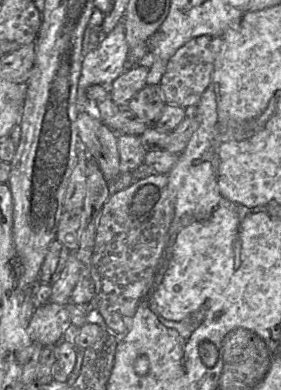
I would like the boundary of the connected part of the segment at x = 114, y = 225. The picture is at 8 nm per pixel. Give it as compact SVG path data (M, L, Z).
M151 174L129 187L112 192L104 203L97 221L89 276L95 285L97 313L108 330L115 336L123 336L132 324L132 318L140 300L152 286L155 272L162 258L167 234L174 217L174 199L168 188L166 174Z

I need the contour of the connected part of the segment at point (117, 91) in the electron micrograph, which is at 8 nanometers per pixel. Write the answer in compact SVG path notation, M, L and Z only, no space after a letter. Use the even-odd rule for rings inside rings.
M150 66L128 67L109 86L110 98L119 107L127 106L130 99L146 86Z

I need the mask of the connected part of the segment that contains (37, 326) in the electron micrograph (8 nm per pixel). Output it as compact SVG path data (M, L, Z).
M49 302L33 312L27 332L33 342L43 346L56 345L62 341L63 333L70 324L66 304Z

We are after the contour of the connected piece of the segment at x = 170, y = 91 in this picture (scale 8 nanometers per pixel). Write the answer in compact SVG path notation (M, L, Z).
M203 35L189 40L176 51L169 59L159 83L165 104L185 109L192 109L198 105L211 81L222 43L222 37Z

